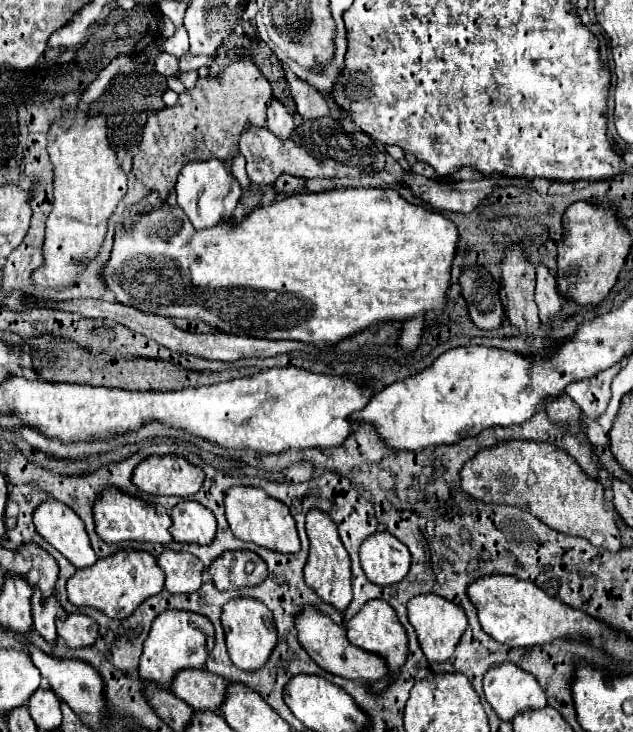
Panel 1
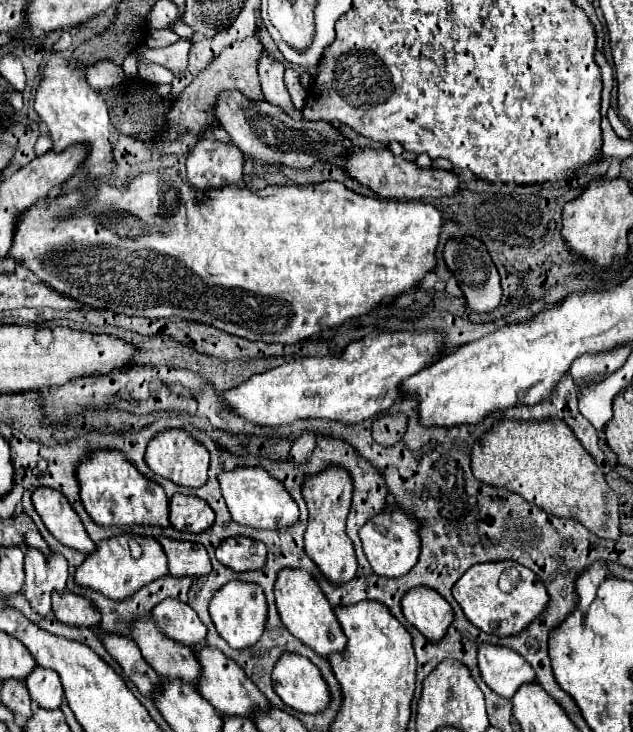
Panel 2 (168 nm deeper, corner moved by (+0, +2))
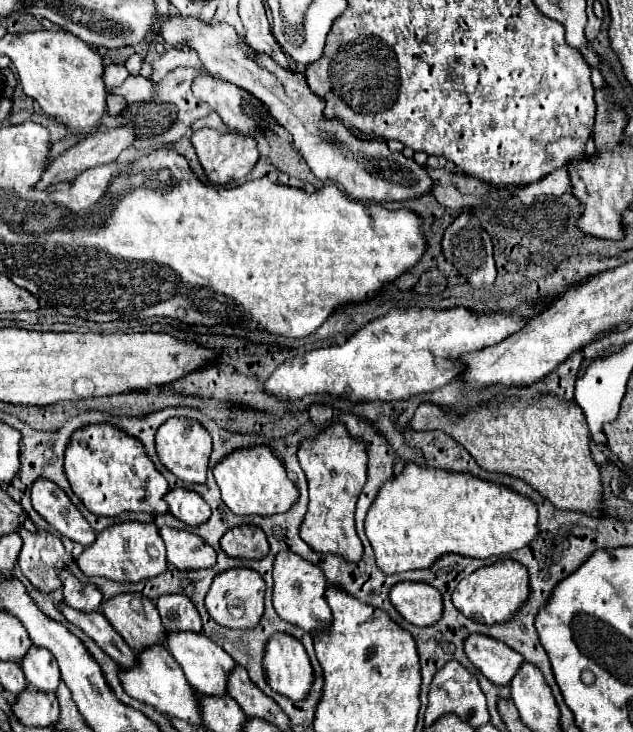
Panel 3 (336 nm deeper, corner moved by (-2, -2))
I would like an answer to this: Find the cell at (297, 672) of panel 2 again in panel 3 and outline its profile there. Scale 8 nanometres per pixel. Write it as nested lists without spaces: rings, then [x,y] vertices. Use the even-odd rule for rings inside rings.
[[[272,635],[264,651],[264,675],[266,683],[292,701],[300,701],[308,695],[314,675],[304,645],[292,635]]]

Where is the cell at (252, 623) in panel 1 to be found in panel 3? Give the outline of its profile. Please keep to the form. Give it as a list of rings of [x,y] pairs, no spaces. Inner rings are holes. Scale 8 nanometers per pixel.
[[[230,569],[214,577],[210,591],[206,595],[206,609],[210,617],[230,629],[252,629],[258,625],[264,613],[264,579],[254,569]]]

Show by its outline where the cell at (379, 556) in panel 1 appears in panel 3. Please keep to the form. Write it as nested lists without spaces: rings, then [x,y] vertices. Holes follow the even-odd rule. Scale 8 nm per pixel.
[[[408,463],[380,487],[366,515],[366,535],[386,575],[426,569],[450,553],[472,559],[500,557],[538,537],[538,505],[500,483]]]

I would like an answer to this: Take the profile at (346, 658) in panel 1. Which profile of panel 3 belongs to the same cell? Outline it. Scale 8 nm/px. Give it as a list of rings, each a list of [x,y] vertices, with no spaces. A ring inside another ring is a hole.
[[[282,551],[274,559],[274,609],[280,615],[280,619],[294,623],[306,631],[322,629],[332,623],[330,607],[324,599],[326,591],[326,577],[318,565],[308,563],[300,555],[294,555],[292,551]]]

